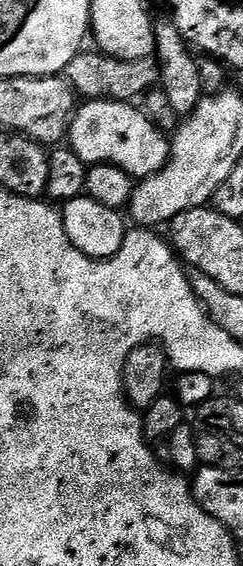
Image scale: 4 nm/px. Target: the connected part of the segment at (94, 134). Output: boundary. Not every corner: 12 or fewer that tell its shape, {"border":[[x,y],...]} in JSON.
{"border":[[84,101],[67,144],[85,165],[137,182],[163,170],[170,137],[140,107]]}

